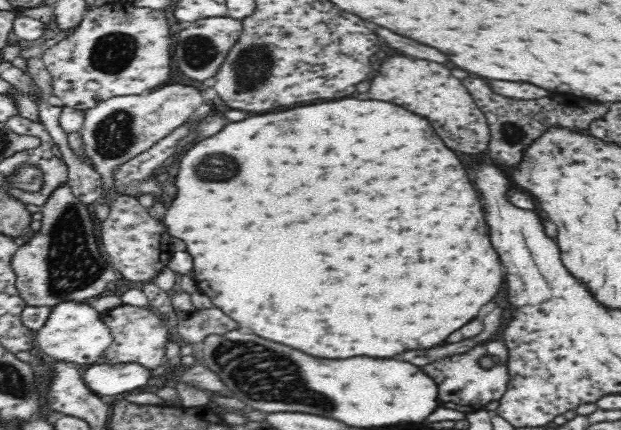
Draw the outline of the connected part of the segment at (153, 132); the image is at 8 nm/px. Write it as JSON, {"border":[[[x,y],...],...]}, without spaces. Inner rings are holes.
{"border":[[[169,84],[141,95],[115,96],[102,100],[84,111],[83,129],[80,130],[84,150],[103,179],[103,190],[109,190],[107,199],[114,196],[115,168],[145,152],[175,128],[183,126],[201,104],[203,96],[197,88]]]}

